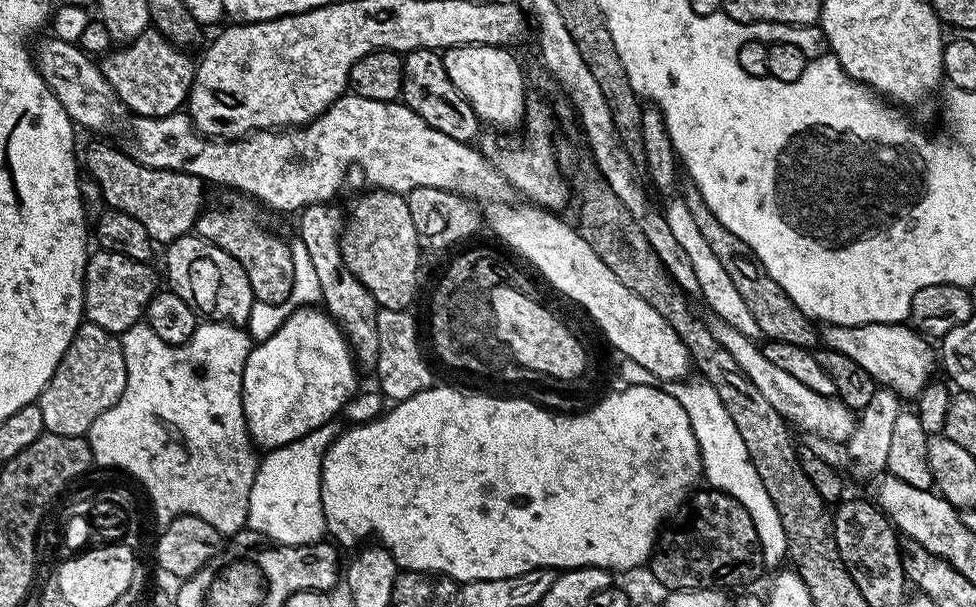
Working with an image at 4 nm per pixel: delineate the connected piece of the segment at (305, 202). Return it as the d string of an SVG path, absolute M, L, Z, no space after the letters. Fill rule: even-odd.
M343 94L332 104L322 115L311 120L309 124L299 127L289 127L287 130L253 130L240 139L221 140L211 139L207 136L200 135L196 130L192 117L183 111L175 112L169 116L142 116L133 119L132 124L132 148L130 147L130 155L133 160L137 160L139 164L144 164L147 168L161 168L162 170L170 170L171 172L185 172L191 176L197 176L200 180L212 184L224 184L225 189L235 190L243 195L251 196L253 200L259 202L265 209L273 208L276 212L293 212L299 213L301 210L314 205L322 204L333 199L335 194L344 184L344 175L347 174L348 168L354 163L360 166L361 170L366 174L366 180L371 187L390 190L407 194L412 189L418 188L434 188L445 189L448 192L457 192L460 196L473 198L475 201L485 203L511 203L513 197L516 196L515 188L509 183L508 179L485 158L483 152L477 147L469 143L460 143L456 138L447 137L442 130L437 130L430 126L428 122L420 114L415 114L414 110L410 110L403 101L377 102L374 99L362 98L355 94Z

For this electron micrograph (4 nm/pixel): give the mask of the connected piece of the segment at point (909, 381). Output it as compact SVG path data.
M907 323L902 324L859 324L858 326L842 326L841 324L824 324L819 329L818 340L825 348L838 350L838 354L847 354L866 374L870 374L876 380L877 385L891 388L901 398L915 398L920 391L933 379L932 360L934 364L934 348L927 339L921 336L915 328Z

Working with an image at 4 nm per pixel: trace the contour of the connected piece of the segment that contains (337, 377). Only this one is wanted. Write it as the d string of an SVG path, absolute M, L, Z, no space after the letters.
M319 307L295 309L270 338L253 346L242 370L242 410L252 443L260 450L281 448L315 428L333 423L344 403L348 399L349 403L357 391L356 372L358 364L354 359L354 349L344 329Z

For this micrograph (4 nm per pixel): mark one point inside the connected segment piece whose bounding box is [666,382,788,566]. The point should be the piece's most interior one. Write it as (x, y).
(723, 457)

